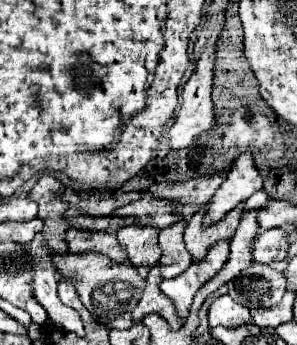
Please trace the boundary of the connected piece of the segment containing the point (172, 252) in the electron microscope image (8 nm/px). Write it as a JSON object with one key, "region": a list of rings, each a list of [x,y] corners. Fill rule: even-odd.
{"region":[[[178,221],[170,227],[166,227],[164,231],[160,231],[158,243],[162,249],[162,257],[160,257],[158,265],[160,265],[162,279],[174,279],[192,265],[192,257],[188,255],[184,241],[182,241],[184,227],[186,227],[186,223]]]}

